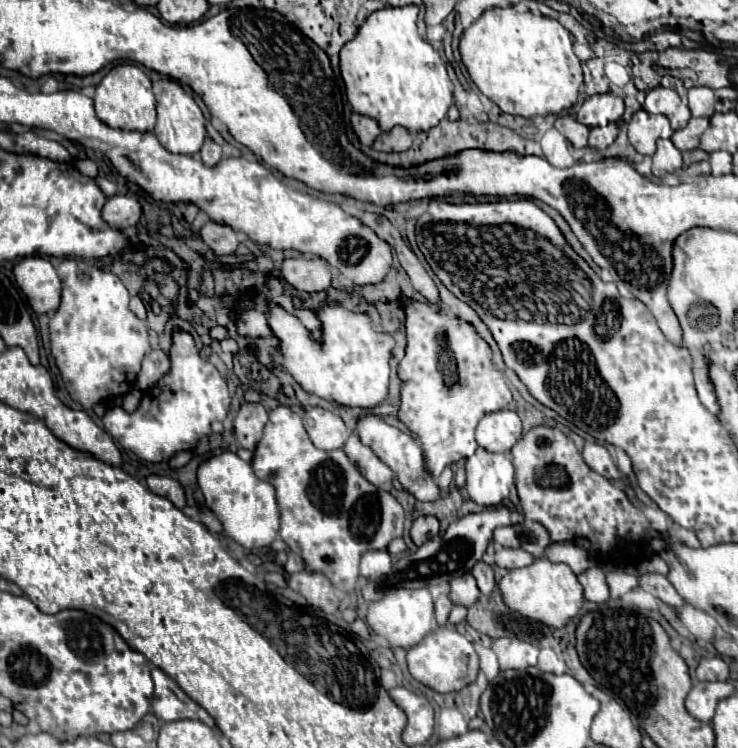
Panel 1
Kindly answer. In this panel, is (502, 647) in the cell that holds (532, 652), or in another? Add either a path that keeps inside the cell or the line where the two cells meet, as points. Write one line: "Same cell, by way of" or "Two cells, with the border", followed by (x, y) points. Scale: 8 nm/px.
Same cell, by way of (530, 648), (507, 654)

